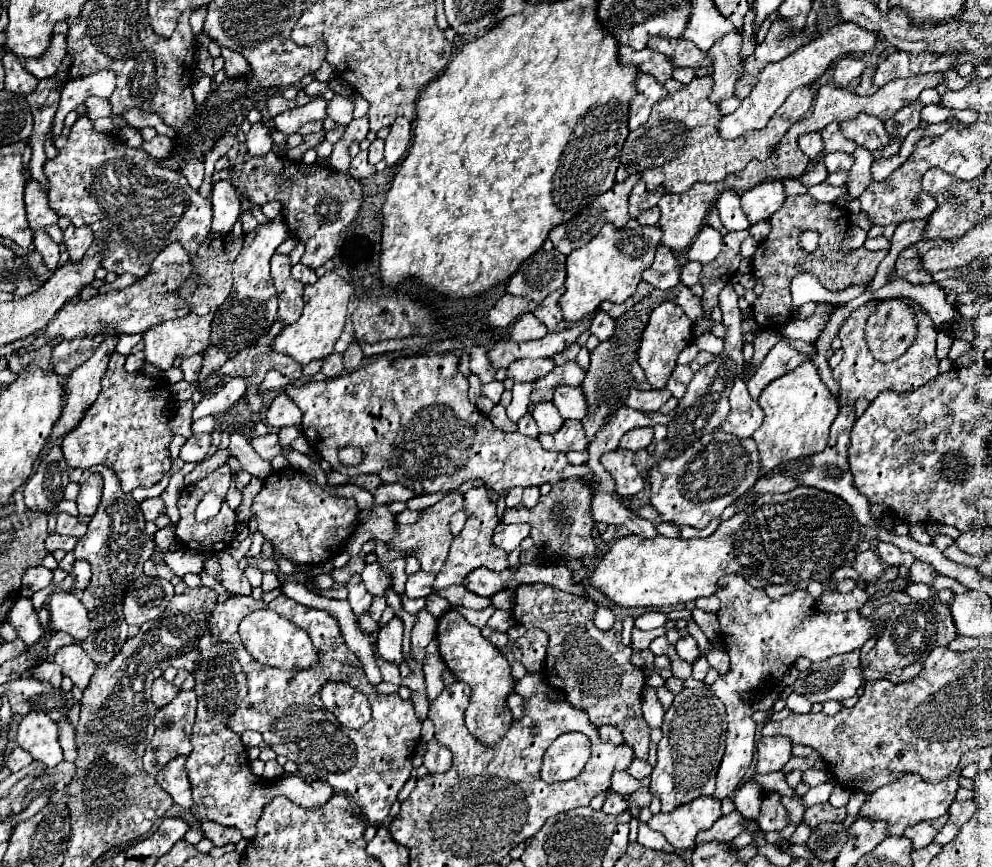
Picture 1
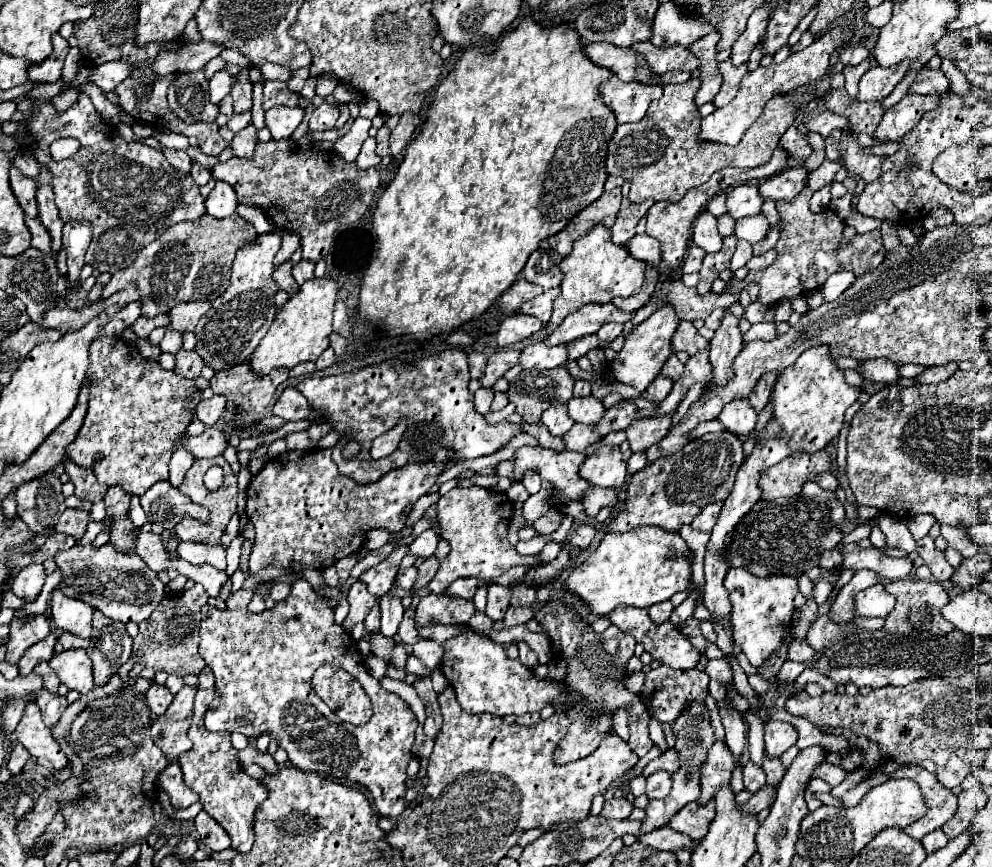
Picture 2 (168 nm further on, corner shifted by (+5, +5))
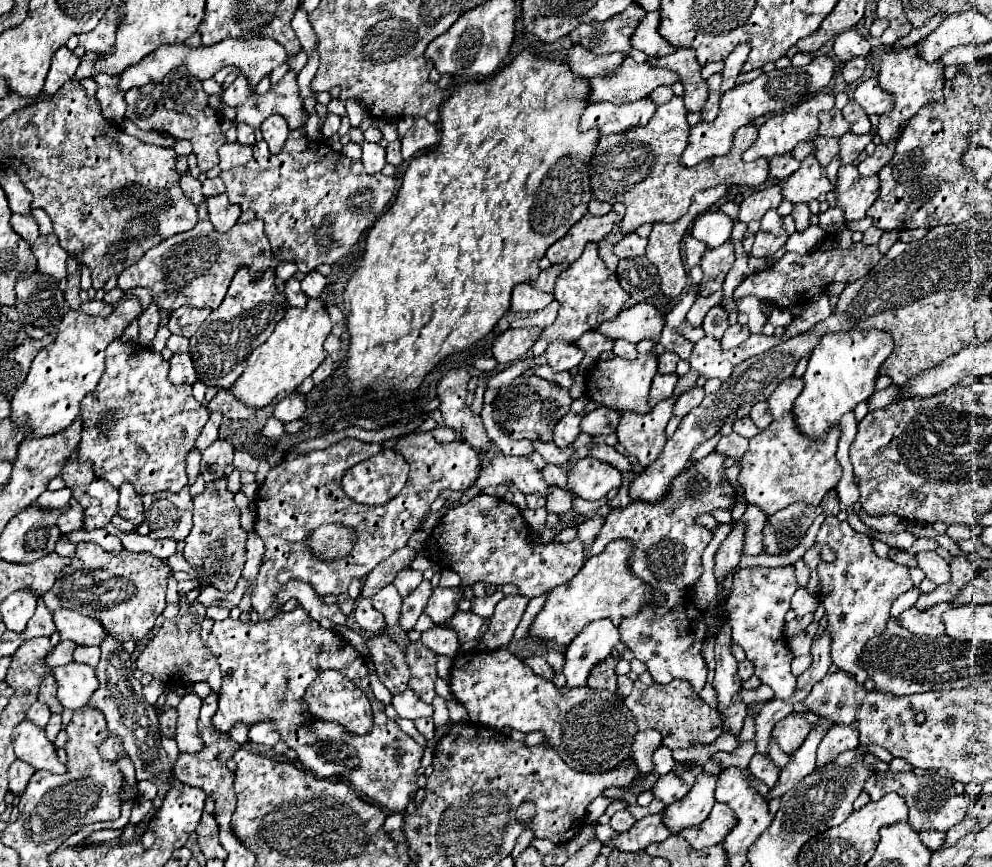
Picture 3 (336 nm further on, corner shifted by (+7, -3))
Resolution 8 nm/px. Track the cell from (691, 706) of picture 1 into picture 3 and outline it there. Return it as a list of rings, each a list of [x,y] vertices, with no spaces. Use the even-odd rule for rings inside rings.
[[[656,813],[656,815],[648,815],[640,821],[636,821],[630,831],[624,831],[624,833],[612,837],[608,841],[608,845],[616,847],[620,851],[642,851],[650,843],[668,839],[672,835],[672,831],[662,823],[662,815],[664,813]]]

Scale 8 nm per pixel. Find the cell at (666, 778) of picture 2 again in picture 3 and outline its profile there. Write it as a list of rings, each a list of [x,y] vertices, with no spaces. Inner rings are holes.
[[[666,773],[652,787],[652,795],[654,795],[654,799],[660,799],[664,805],[670,805],[670,803],[676,803],[678,799],[682,799],[688,793],[688,789],[690,787],[680,777]]]

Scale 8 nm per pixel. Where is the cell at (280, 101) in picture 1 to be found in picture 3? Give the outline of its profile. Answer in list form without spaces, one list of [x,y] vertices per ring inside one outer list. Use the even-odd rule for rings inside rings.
[[[288,71],[286,75],[284,75],[284,79],[282,81],[278,81],[276,85],[272,85],[264,95],[256,95],[256,93],[250,93],[248,91],[248,81],[246,81],[246,77],[244,75],[240,75],[226,91],[224,91],[224,95],[222,95],[222,101],[226,103],[226,105],[230,105],[230,107],[236,107],[238,109],[238,115],[236,115],[236,121],[238,123],[248,123],[250,127],[260,127],[260,123],[266,119],[266,117],[270,117],[270,115],[274,115],[274,113],[278,113],[278,115],[282,115],[286,121],[288,121],[288,125],[290,125],[290,129],[296,129],[298,125],[302,125],[302,121],[304,121],[304,113],[302,113],[302,101],[300,101],[300,97],[298,97],[298,85],[296,85],[296,73],[292,73],[292,71]]]

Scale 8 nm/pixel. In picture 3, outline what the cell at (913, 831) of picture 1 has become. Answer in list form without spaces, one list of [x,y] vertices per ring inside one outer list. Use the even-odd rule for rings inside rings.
[[[876,771],[866,783],[864,783],[864,793],[870,795],[870,801],[876,801],[878,795],[886,795],[886,793],[898,793],[906,799],[908,803],[908,823],[910,827],[914,827],[914,831],[948,831],[952,825],[960,823],[970,805],[972,805],[972,797],[964,795],[956,795],[952,789],[952,781],[940,775],[918,775],[918,773],[892,773],[892,771]]]

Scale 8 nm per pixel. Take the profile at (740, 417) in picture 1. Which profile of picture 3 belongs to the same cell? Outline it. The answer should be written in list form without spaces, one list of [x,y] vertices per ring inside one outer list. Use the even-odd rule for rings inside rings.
[[[742,417],[742,419],[736,419],[734,421],[734,431],[746,439],[754,437],[758,433],[758,427],[754,425],[754,421],[750,417]]]

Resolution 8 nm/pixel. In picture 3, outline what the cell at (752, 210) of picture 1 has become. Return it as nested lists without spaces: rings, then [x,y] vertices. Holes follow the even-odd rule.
[[[808,155],[802,161],[802,167],[792,173],[788,179],[780,183],[782,197],[792,203],[808,203],[812,199],[818,199],[822,193],[828,193],[834,189],[834,185],[828,181],[826,171],[820,167],[814,155]]]

